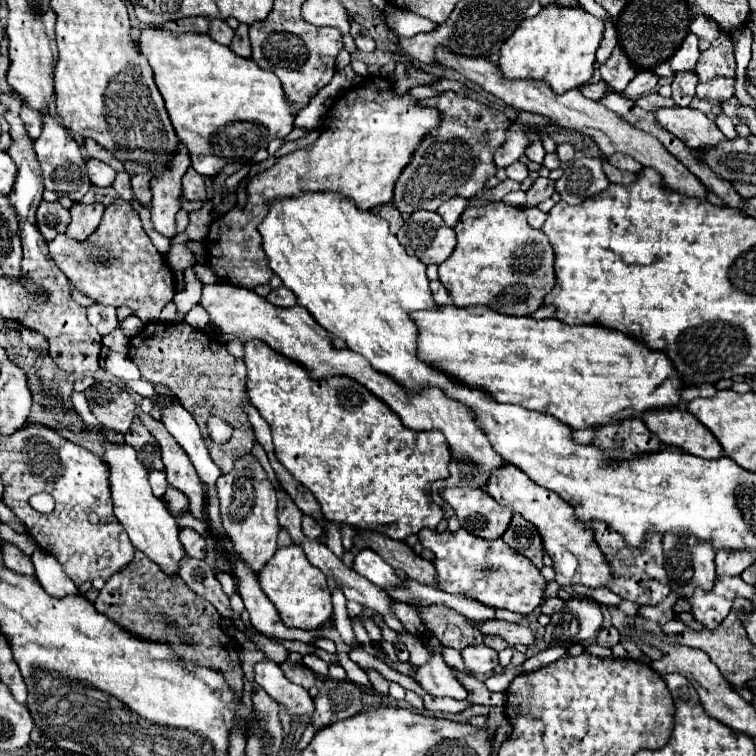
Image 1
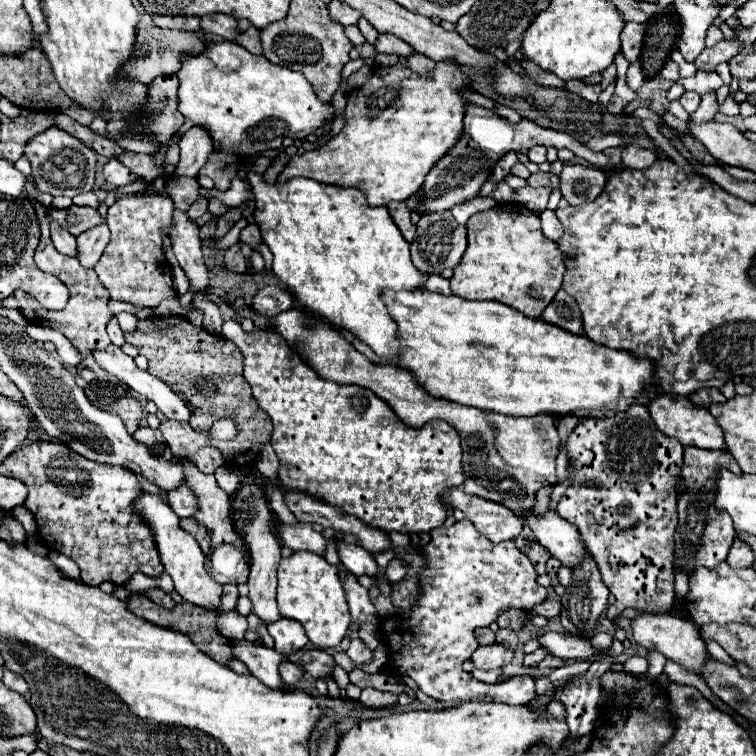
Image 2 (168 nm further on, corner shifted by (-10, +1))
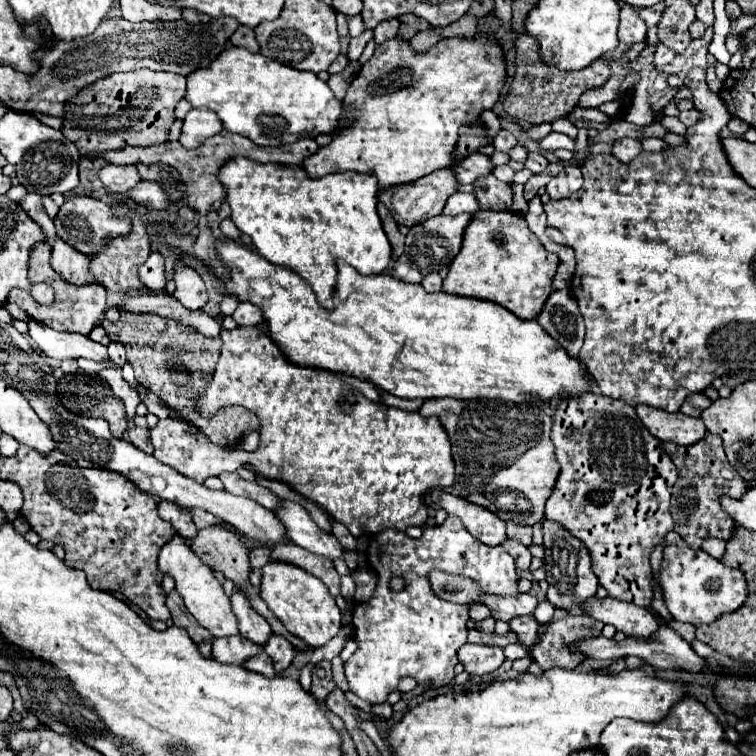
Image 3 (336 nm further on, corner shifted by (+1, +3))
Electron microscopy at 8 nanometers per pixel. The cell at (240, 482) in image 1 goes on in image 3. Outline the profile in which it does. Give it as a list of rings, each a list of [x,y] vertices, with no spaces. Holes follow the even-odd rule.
[[[234,592],[230,596],[230,602],[232,602],[232,610],[238,618],[240,636],[244,636],[256,644],[266,644],[272,630],[270,630],[268,622],[264,622],[264,618],[260,618],[260,614],[256,614],[256,610],[252,610],[248,596],[244,592]]]

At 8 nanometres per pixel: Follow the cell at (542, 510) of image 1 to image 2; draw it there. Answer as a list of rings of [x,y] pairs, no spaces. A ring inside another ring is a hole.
[[[547,510],[543,518],[529,516],[527,526],[535,534],[537,542],[551,552],[561,564],[573,568],[583,558],[583,544],[579,540],[579,532],[575,532],[573,524],[567,524],[567,520],[561,520],[555,510]]]

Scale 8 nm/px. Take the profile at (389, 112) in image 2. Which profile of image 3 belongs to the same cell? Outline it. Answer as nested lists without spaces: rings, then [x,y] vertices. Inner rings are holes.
[[[398,38],[376,46],[374,56],[360,68],[348,86],[344,98],[344,120],[332,134],[328,146],[318,148],[302,162],[302,170],[310,178],[322,178],[332,172],[364,172],[378,178],[378,190],[388,190],[404,182],[416,182],[434,170],[446,168],[458,142],[458,128],[474,124],[480,112],[492,108],[500,96],[506,78],[506,66],[500,46],[492,38],[446,38],[424,54],[416,54],[408,42]]]

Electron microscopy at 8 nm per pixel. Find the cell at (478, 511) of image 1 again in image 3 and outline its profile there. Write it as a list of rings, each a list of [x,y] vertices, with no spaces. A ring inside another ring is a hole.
[[[442,492],[440,494],[440,508],[444,508],[448,514],[454,514],[462,520],[466,530],[478,538],[480,542],[488,546],[498,546],[506,540],[506,522],[496,518],[490,510],[484,510],[482,506],[476,506],[460,496]]]

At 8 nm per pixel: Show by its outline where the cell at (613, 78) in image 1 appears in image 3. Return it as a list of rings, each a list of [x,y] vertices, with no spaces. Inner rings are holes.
[[[624,6],[620,10],[620,26],[618,26],[618,40],[632,46],[636,42],[646,40],[646,24],[644,20],[632,10],[632,6]]]

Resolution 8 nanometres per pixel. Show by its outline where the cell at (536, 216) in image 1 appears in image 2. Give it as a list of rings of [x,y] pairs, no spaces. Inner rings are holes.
[[[545,210],[539,216],[541,216],[541,226],[543,226],[543,234],[545,234],[545,237],[554,242],[558,242],[564,234],[564,229],[559,220],[557,220],[555,212],[553,210]]]

